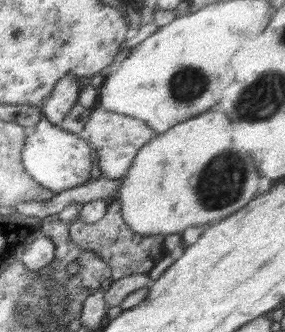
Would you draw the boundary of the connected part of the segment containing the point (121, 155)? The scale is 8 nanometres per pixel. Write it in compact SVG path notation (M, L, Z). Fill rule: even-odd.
M100 107L94 110L91 121L87 124L83 135L87 136L94 150L97 151L94 156L97 156L99 160L101 176L112 179L125 178L134 166L135 159L138 158L142 148L158 135L155 129L139 118L117 114L117 112L107 112Z

